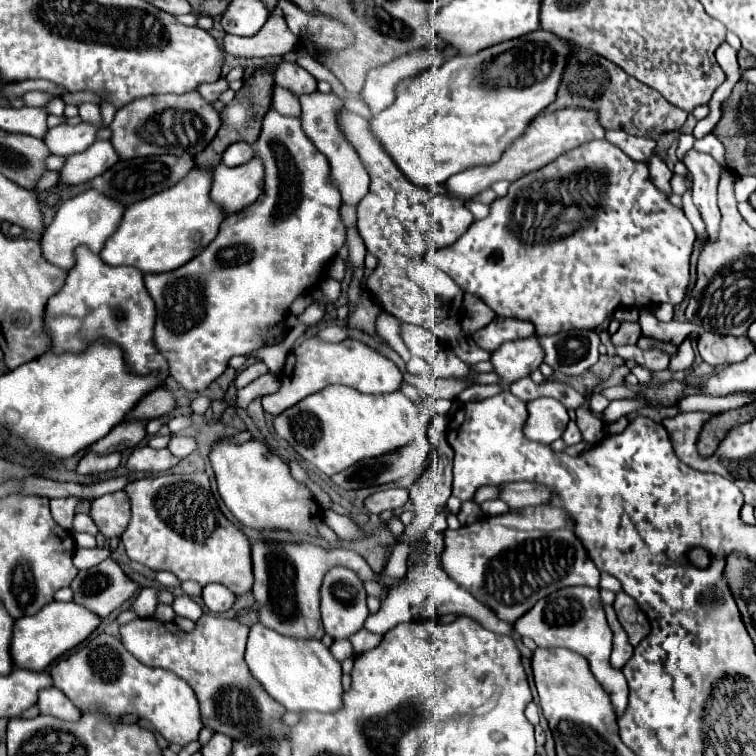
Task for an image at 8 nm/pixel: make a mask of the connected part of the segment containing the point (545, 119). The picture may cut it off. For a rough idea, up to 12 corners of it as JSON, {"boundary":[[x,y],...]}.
{"boundary":[[596,111],[544,113],[496,163],[452,175],[456,197],[512,181],[604,139]]}

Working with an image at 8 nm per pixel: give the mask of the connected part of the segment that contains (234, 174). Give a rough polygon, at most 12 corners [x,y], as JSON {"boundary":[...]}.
{"boundary":[[256,155],[240,167],[218,165],[210,197],[226,215],[254,203],[264,187]]}

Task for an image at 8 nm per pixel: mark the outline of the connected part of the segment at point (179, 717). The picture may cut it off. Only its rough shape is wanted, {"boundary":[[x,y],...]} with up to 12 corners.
{"boundary":[[100,633],[50,667],[80,711],[148,719],[184,747],[192,687]]}

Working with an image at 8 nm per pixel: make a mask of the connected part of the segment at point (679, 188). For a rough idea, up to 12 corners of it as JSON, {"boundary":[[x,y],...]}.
{"boundary":[[684,175],[672,177],[672,193],[684,195],[690,179]]}

